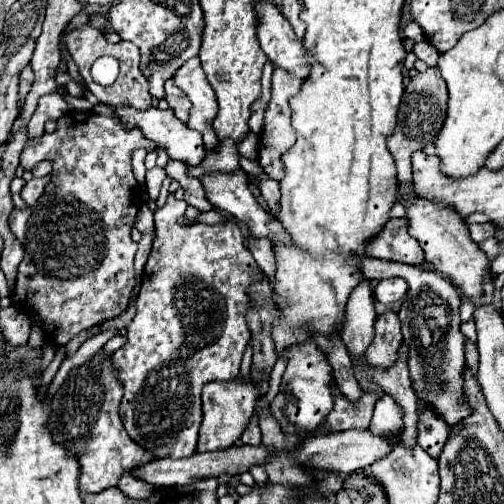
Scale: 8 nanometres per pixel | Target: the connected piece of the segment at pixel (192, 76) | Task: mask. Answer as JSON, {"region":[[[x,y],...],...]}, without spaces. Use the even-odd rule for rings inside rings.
{"region":[[[190,58],[182,70],[174,74],[174,82],[178,84],[180,90],[184,90],[192,102],[190,108],[190,118],[188,118],[188,128],[202,132],[204,136],[204,146],[206,150],[214,150],[218,144],[218,136],[212,128],[212,122],[218,112],[218,102],[216,94],[206,80],[206,74],[200,66],[198,58]]]}

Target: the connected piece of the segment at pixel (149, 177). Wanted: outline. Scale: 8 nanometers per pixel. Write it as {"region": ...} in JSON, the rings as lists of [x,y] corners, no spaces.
{"region":[[[155,166],[147,170],[145,176],[146,191],[150,193],[159,193],[162,183],[166,178],[166,172],[163,168]]]}

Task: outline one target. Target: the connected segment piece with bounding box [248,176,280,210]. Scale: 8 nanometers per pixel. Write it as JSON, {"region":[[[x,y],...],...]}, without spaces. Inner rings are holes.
{"region":[[[248,176],[250,182],[254,186],[258,186],[262,198],[268,202],[270,210],[278,210],[278,200],[280,200],[280,188],[278,182],[272,178],[264,178],[264,176]]]}

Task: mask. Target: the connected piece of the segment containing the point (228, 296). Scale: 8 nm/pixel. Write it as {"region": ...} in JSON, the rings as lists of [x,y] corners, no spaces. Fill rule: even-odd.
{"region":[[[170,193],[166,200],[166,206],[158,208],[154,212],[156,236],[154,236],[154,246],[152,246],[150,258],[148,258],[148,262],[144,266],[144,272],[142,272],[142,288],[140,288],[140,294],[138,294],[138,300],[136,300],[136,316],[132,320],[132,324],[128,326],[128,342],[120,350],[116,350],[112,354],[112,362],[118,368],[118,378],[124,384],[124,398],[122,398],[122,404],[120,404],[120,416],[122,416],[124,428],[126,428],[126,432],[130,434],[130,438],[136,444],[140,444],[146,450],[154,452],[158,458],[164,458],[164,456],[170,456],[170,458],[192,456],[196,452],[198,430],[200,430],[200,424],[202,424],[202,400],[200,400],[202,386],[208,384],[208,382],[230,382],[230,380],[238,378],[240,362],[242,362],[244,350],[246,350],[246,346],[250,342],[250,330],[246,328],[246,316],[244,316],[246,308],[250,306],[250,296],[246,294],[246,288],[250,286],[252,280],[258,280],[258,276],[260,276],[256,260],[254,260],[252,252],[246,248],[246,240],[244,240],[242,230],[238,228],[236,222],[228,220],[228,222],[220,222],[220,224],[214,224],[214,226],[208,226],[208,224],[178,226],[176,218],[182,216],[186,212],[186,208],[188,208],[186,201],[177,200],[174,194]]]}

